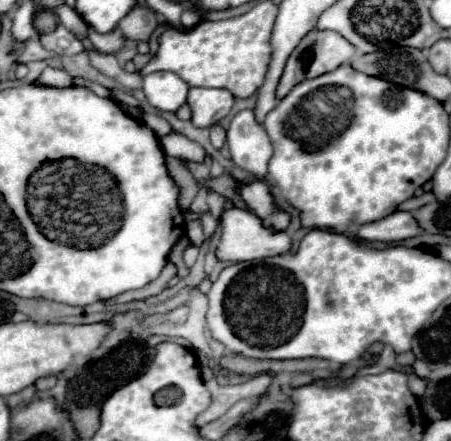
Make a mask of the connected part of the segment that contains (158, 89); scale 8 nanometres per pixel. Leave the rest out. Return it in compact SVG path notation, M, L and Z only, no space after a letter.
M152 72L144 78L142 86L146 100L162 112L176 112L186 102L188 88L190 86L174 72Z

